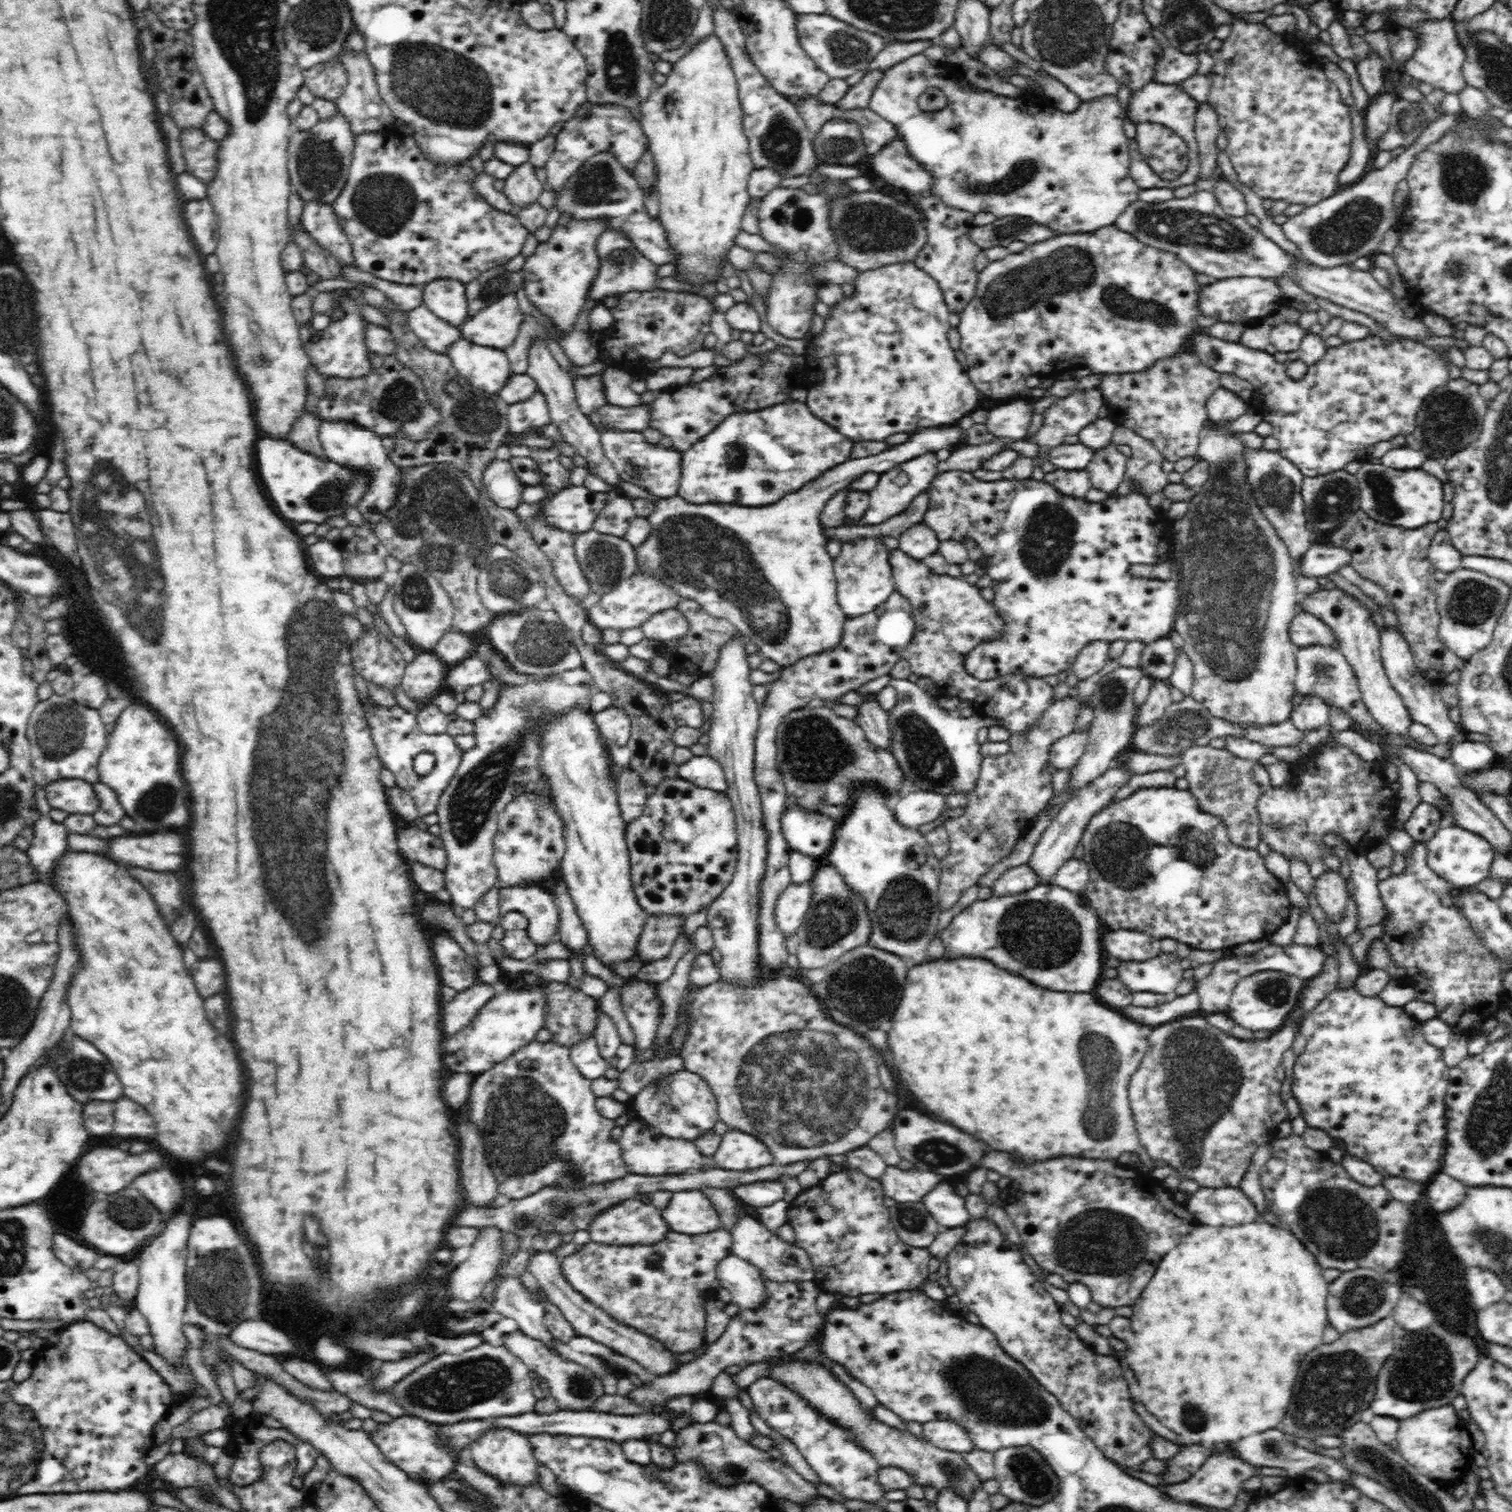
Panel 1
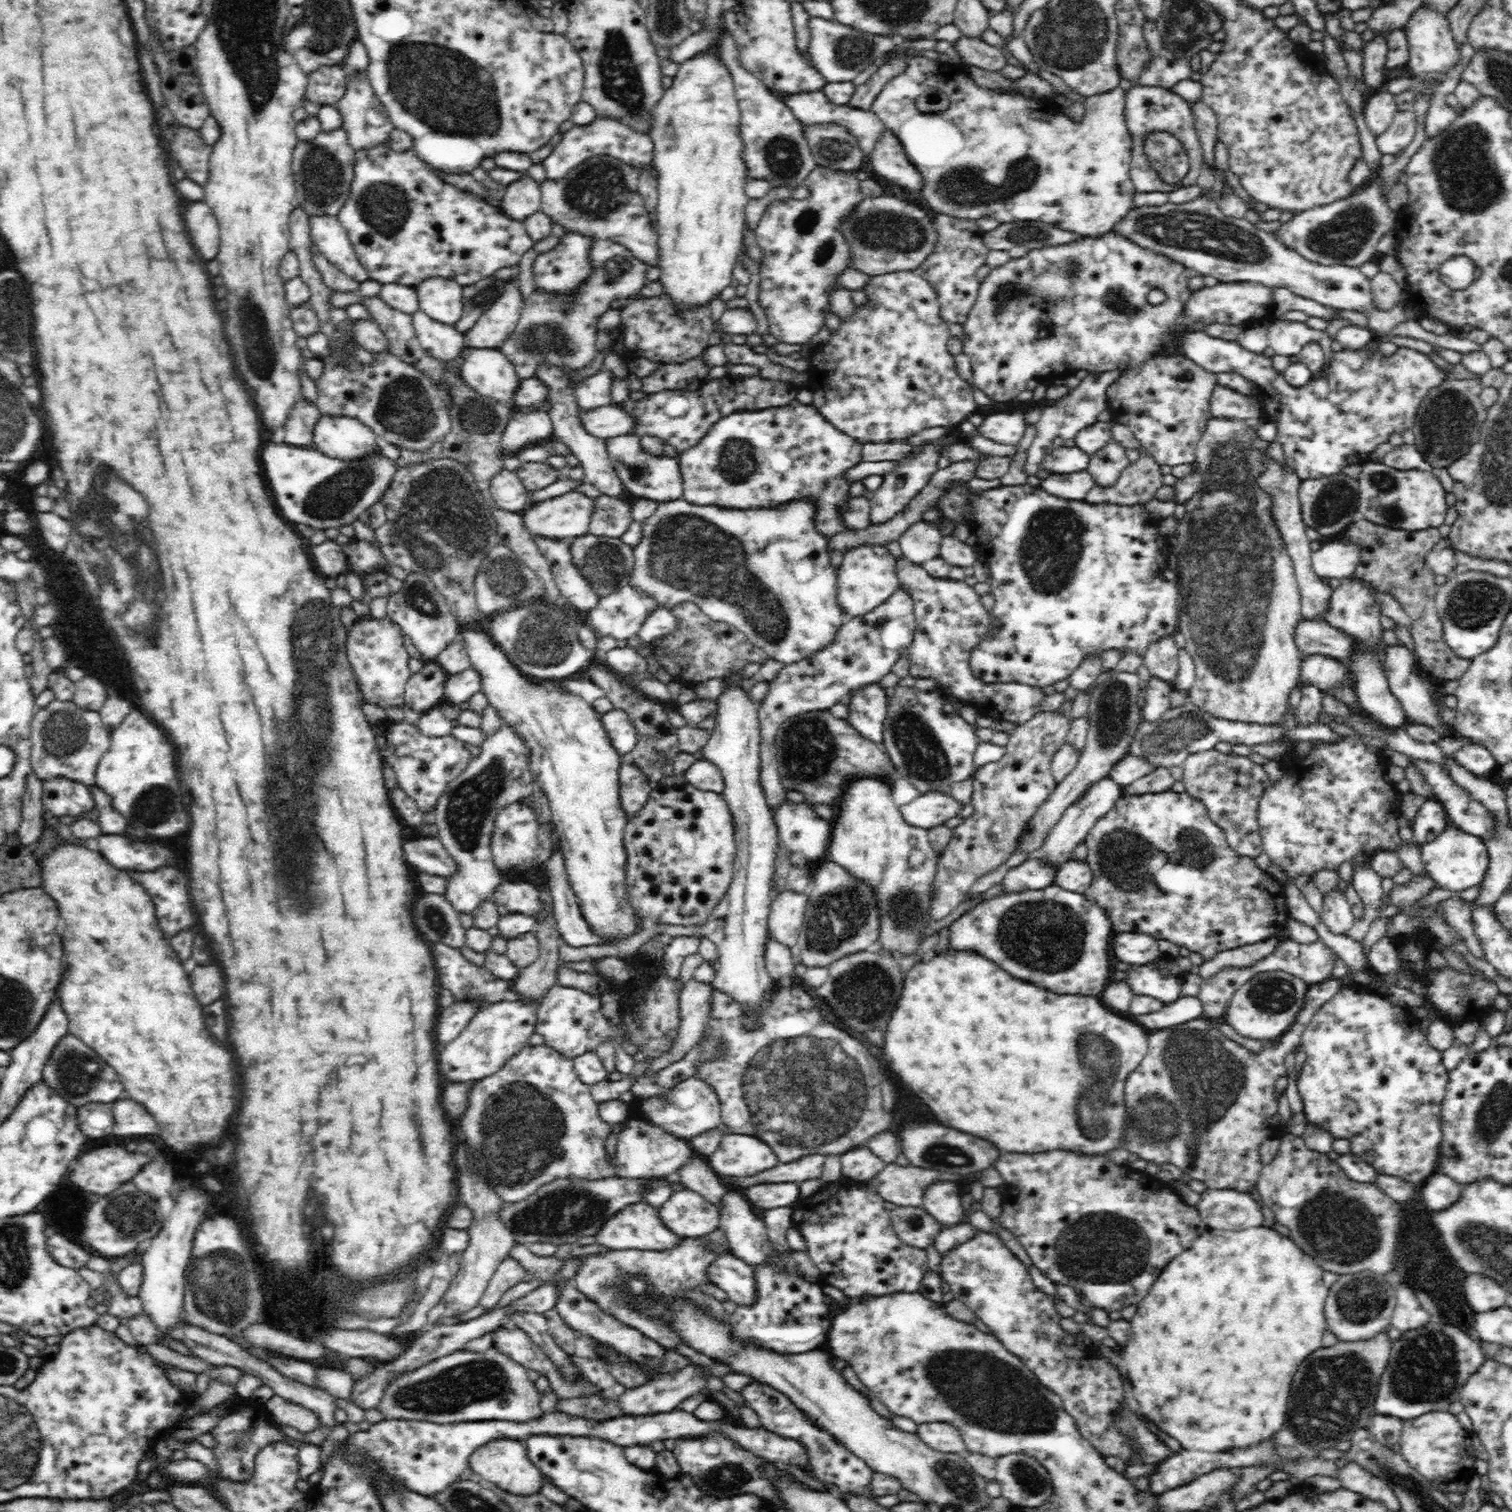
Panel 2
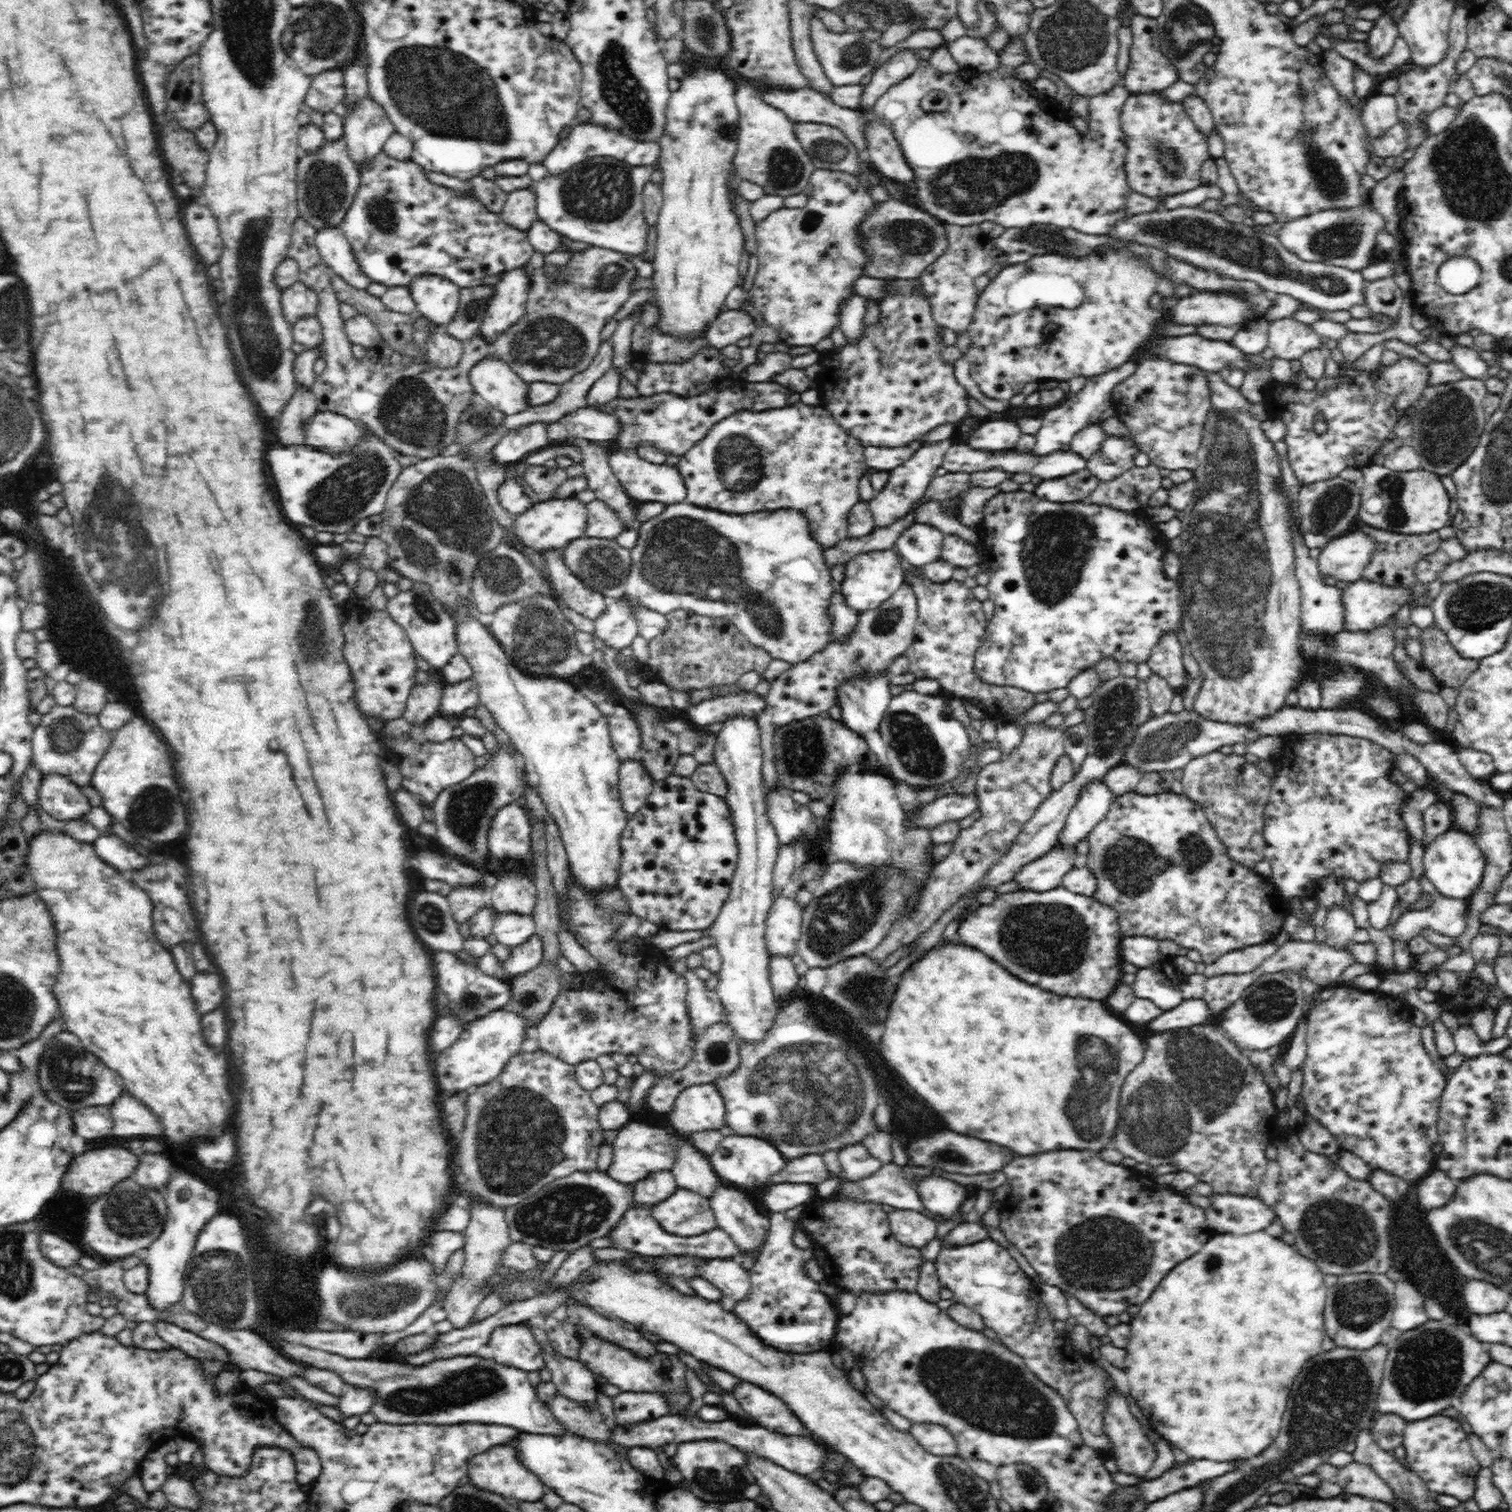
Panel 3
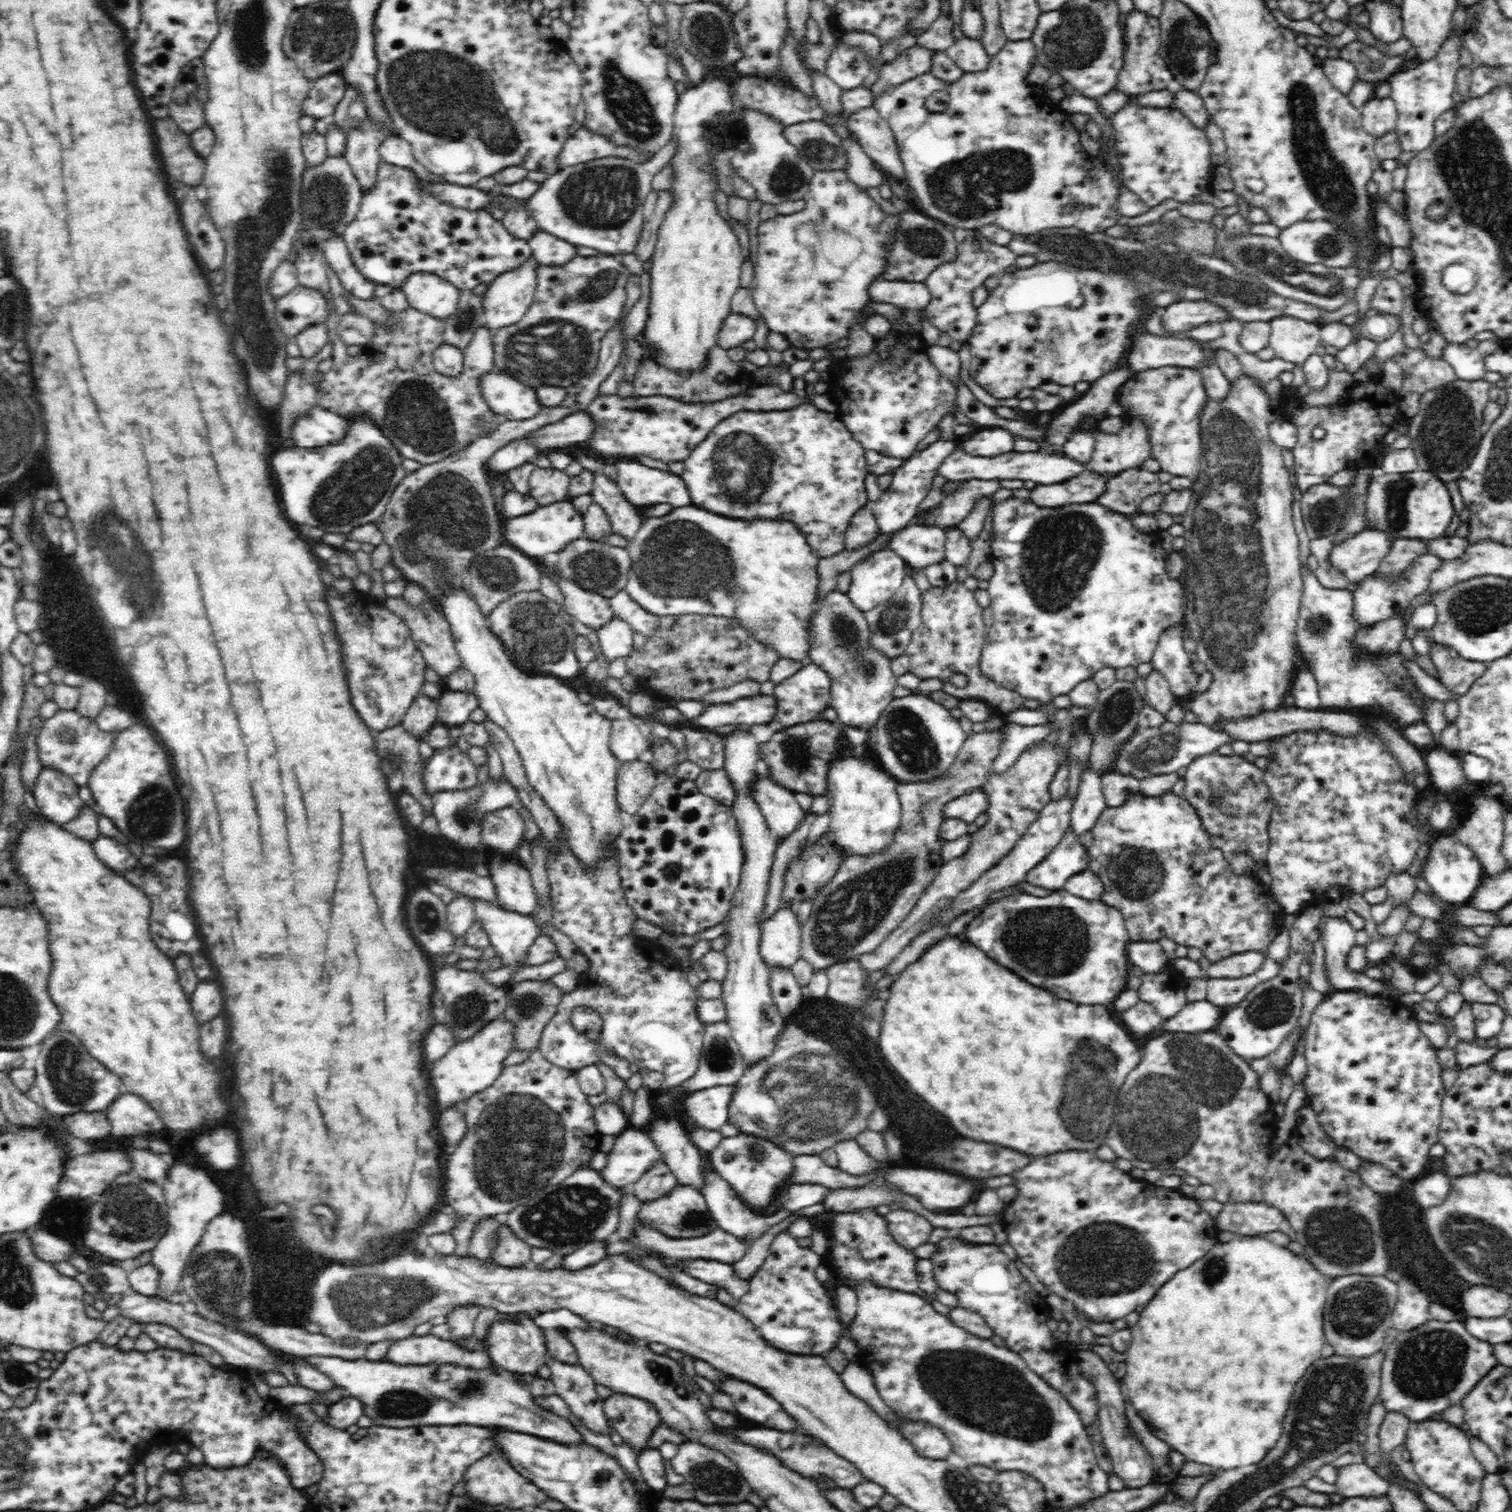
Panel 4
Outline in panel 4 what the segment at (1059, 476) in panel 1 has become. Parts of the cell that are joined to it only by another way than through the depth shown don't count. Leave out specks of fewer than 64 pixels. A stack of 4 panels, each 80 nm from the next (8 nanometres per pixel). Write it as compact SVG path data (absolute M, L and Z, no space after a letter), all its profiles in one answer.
M1082 470L1068 480L1066 484L1036 485L1028 499L1040 507L1061 507L1072 503L1097 502L1100 495L1107 491L1107 484L1116 477L1116 474L1100 474L1093 470Z

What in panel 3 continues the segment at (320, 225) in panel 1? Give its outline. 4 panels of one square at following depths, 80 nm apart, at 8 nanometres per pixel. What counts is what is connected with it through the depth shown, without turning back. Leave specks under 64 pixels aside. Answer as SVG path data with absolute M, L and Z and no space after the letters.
M322 227L316 233L315 243L322 260L336 277L355 290L368 293L373 282L360 269L359 261L354 257L341 227Z

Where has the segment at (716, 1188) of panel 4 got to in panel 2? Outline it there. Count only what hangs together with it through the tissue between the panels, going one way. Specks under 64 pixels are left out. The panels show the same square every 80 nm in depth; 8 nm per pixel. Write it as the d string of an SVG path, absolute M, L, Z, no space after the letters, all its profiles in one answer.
M728 1188L726 1194L722 1194L722 1200L716 1204L719 1210L719 1228L722 1229L726 1238L728 1238L731 1255L741 1258L744 1263L762 1265L769 1256L772 1255L773 1248L767 1236L767 1226L763 1219L759 1218L754 1211L753 1205L745 1197L742 1191Z

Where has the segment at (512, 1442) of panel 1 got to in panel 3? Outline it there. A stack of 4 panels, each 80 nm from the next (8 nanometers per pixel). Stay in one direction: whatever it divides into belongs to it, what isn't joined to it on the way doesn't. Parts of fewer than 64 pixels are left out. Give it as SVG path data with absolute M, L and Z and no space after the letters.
M511 1444L489 1447L482 1454L473 1456L467 1468L467 1476L472 1486L488 1493L499 1494L513 1504L541 1501L547 1491L544 1483L523 1465L518 1451Z

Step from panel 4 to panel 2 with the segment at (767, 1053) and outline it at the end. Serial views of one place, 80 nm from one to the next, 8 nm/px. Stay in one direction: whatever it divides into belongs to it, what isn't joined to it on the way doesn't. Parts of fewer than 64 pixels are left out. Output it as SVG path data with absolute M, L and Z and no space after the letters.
M732 687L727 689L717 698L717 715L716 727L710 735L706 746L701 750L704 753L704 759L713 763L720 771L725 783L723 798L730 807L733 822L735 823L735 843L737 848L733 877L726 892L726 895L720 904L715 907L709 919L700 926L682 927L672 926L671 924L658 924L649 918L643 918L644 926L640 928L640 934L632 934L632 938L628 938L628 942L624 942L624 946L579 946L578 948L567 944L560 947L560 960L580 962L587 957L620 957L621 959L636 956L639 957L639 950L642 946L654 940L658 935L670 935L672 938L677 936L689 937L706 937L718 946L719 954L718 962L720 966L716 968L716 976L712 982L715 989L728 993L730 998L734 999L738 1005L744 1008L743 1024L748 1030L755 1029L755 1020L759 1011L759 1004L765 997L765 994L771 989L772 978L766 968L765 948L768 942L767 920L774 900L774 880L775 880L775 860L779 846L777 829L773 820L771 807L766 801L766 794L760 783L760 721L758 718L759 702L752 702L752 698L748 698L748 693L742 688Z

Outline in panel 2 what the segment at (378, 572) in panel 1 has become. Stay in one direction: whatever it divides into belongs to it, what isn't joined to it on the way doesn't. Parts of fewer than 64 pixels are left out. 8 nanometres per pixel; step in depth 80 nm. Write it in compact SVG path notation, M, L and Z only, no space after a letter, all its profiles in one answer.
M353 539L355 539L354 543L343 547L348 569L365 574L385 568L386 561L380 548L370 545L362 539Z

